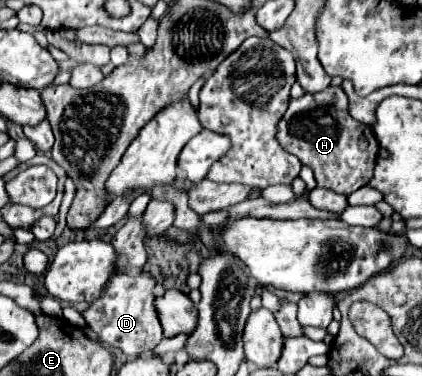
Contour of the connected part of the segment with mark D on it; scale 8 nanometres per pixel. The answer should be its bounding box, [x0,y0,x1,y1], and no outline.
[83,272,163,358]

